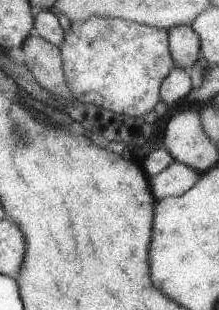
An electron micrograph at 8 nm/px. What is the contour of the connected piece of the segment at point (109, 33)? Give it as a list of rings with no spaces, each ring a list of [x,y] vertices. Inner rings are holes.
[[[93,16],[86,21],[72,21],[69,29],[64,30],[64,39],[62,39],[61,48],[62,59],[64,60],[65,76],[68,80],[70,91],[74,97],[82,104],[92,104],[103,107],[104,109],[113,111],[117,114],[124,114],[133,118],[143,118],[150,109],[156,107],[156,103],[160,101],[160,85],[164,85],[164,81],[172,73],[173,67],[176,65],[172,56],[172,48],[169,43],[169,32],[162,28],[154,26],[134,23],[130,20],[120,18],[102,18]]]

